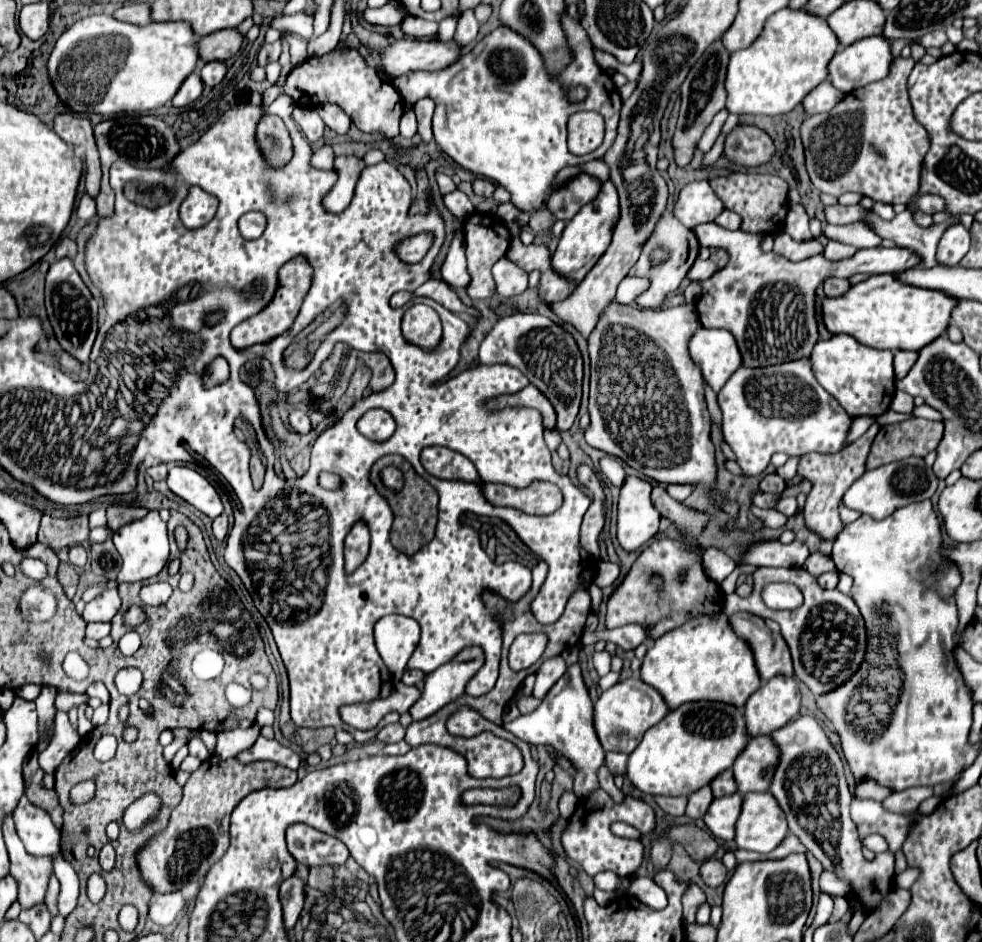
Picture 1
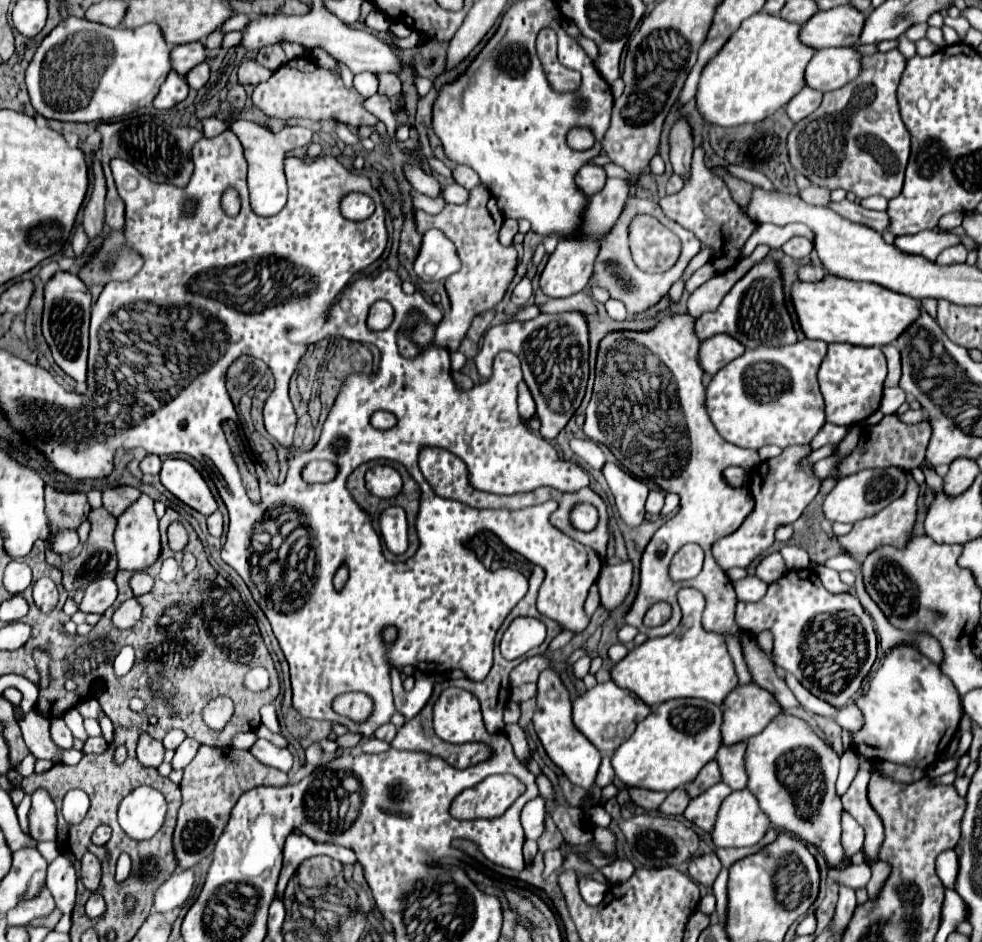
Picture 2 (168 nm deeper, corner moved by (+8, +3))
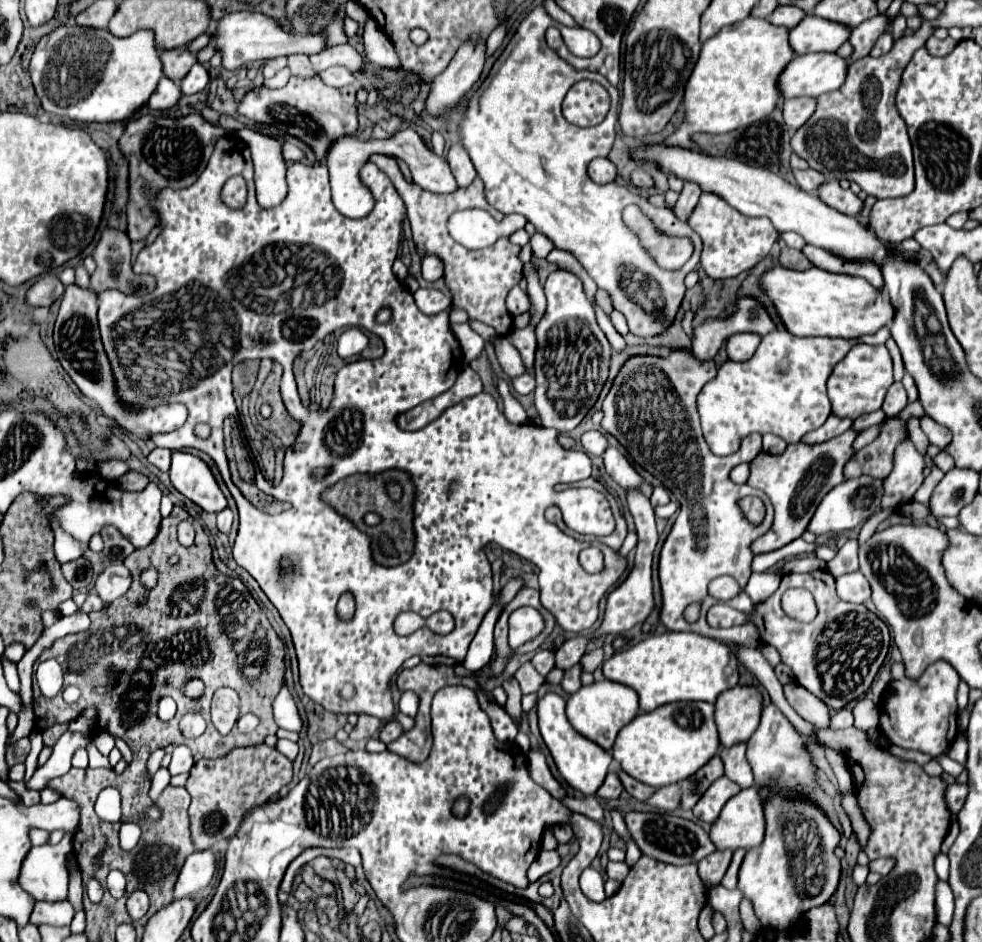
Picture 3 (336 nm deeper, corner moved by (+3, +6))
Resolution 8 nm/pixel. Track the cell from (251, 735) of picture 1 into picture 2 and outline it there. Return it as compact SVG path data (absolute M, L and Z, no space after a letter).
M240 732L238 736L234 736L232 740L232 748L238 750L250 750L250 746L256 742L256 734L254 732Z

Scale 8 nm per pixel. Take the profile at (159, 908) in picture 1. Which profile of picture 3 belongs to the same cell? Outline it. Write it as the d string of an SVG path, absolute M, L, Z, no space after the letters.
M205 849L205 851L191 853L179 873L179 879L175 885L175 899L191 897L197 891L205 889L213 879L215 867L217 867L217 861L213 851Z

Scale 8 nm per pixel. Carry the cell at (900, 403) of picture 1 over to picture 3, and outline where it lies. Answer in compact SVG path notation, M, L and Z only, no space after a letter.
M893 383L889 387L889 391L887 391L887 397L885 397L885 403L883 403L881 409L885 411L887 417L893 417L899 411L903 411L905 405L907 405L907 393L905 393L903 385L901 383Z

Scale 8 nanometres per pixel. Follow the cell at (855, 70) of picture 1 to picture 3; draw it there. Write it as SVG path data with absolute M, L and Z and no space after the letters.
M809 53L789 61L779 75L777 87L781 99L791 97L819 97L827 91L835 91L847 77L845 59L837 53Z

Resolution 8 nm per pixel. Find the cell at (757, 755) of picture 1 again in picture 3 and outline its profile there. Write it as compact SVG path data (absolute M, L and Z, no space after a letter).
M737 743L733 747L723 747L719 755L725 763L725 775L731 781L735 781L739 787L753 785L753 771L745 759L745 743Z

